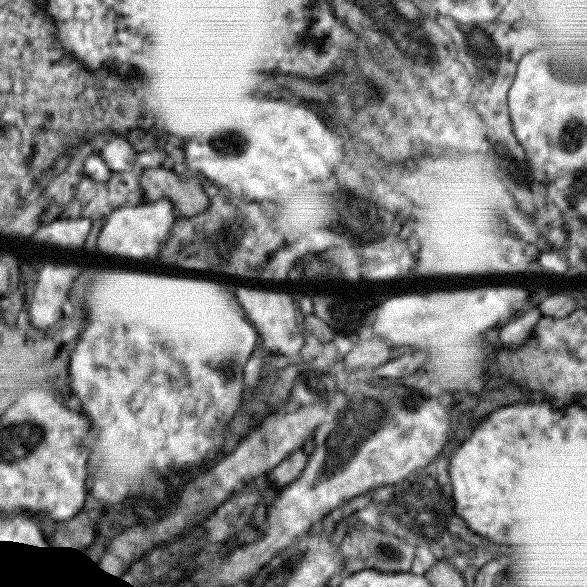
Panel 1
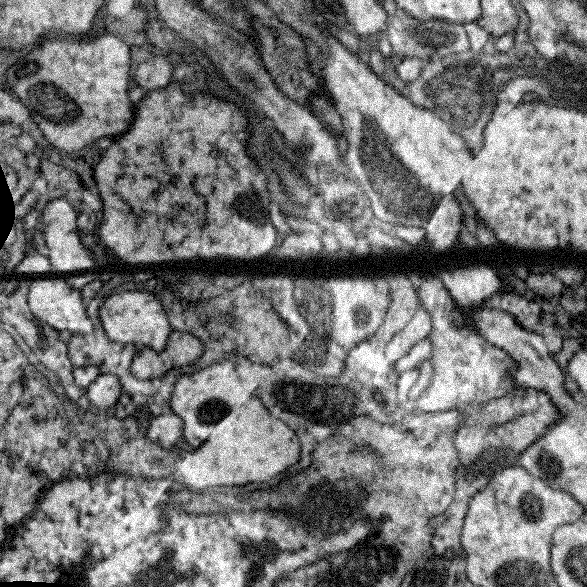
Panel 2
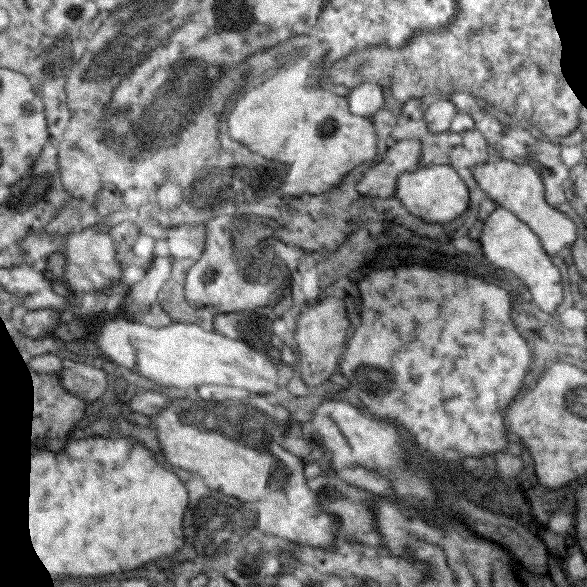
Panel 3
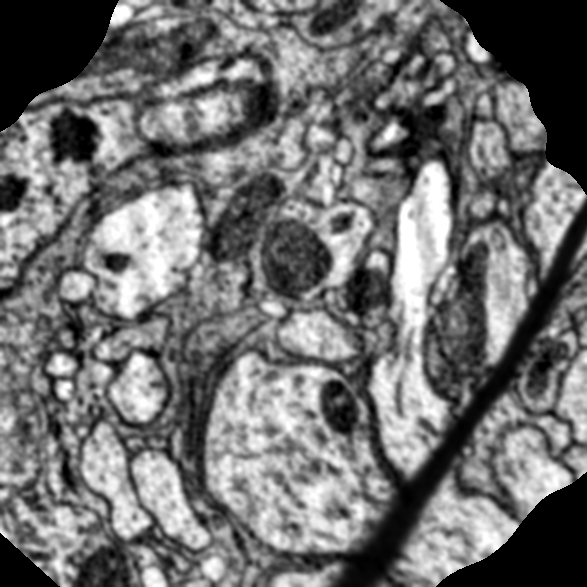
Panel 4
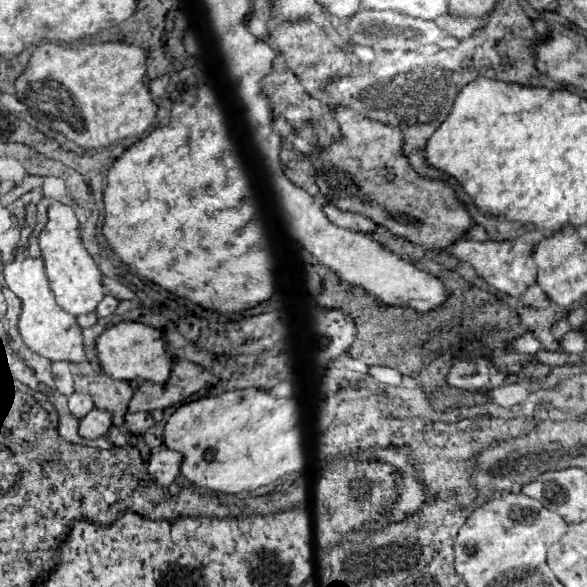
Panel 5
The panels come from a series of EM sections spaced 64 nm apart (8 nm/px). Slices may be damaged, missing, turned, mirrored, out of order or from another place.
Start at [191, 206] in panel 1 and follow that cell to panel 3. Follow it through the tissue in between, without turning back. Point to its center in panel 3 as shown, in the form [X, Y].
[379, 181]

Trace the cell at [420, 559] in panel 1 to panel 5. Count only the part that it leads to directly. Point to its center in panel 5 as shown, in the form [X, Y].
[461, 29]

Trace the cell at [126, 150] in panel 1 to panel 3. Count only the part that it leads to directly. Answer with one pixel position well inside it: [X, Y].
[438, 117]

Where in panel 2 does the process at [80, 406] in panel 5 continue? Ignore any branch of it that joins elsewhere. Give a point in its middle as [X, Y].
[83, 377]

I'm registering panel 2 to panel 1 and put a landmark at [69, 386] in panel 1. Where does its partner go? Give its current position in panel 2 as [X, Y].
[98, 154]

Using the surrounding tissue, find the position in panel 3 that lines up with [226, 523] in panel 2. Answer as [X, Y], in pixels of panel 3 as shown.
[266, 37]

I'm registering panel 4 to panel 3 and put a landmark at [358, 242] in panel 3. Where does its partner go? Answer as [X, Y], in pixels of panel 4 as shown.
[219, 338]

